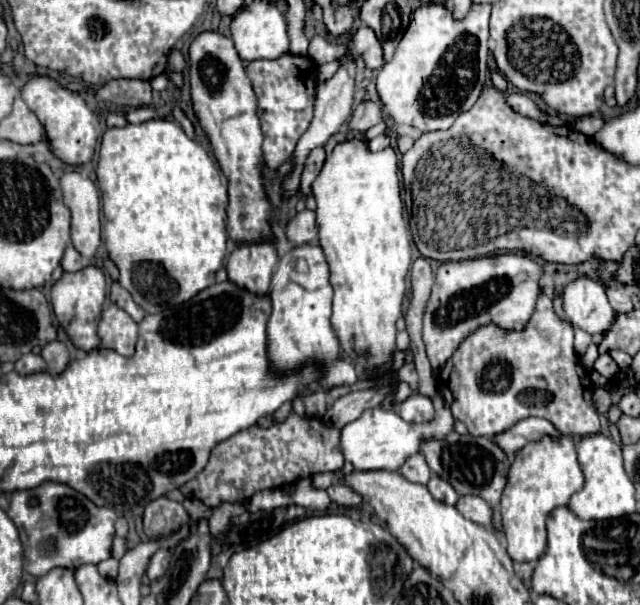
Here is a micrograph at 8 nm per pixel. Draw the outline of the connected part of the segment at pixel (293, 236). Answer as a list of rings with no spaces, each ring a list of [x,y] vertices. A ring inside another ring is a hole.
[[[304,209],[300,211],[288,225],[286,229],[288,241],[294,245],[302,245],[302,243],[310,243],[312,239],[316,239],[318,229],[316,229],[316,221],[314,221],[314,211]]]

